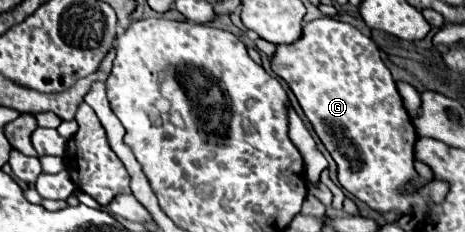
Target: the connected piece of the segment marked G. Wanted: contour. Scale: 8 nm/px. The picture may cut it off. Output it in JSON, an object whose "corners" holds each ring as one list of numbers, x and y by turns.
{"corners":[[323,16,319,20,305,24,305,30,297,42,277,46,275,54,271,56,271,70,277,76,281,76,297,96,319,140,325,144,325,148,337,162,339,184,349,194,363,200,369,208,377,212,399,212,413,216,427,212,431,204,439,204,439,200,447,196,447,188,449,188,447,180,435,180,435,178,431,178,413,192,407,190,409,182,419,178,415,170,415,152,413,152,419,136,397,92,391,72,383,64,379,48,369,36,365,36,351,24]]}

